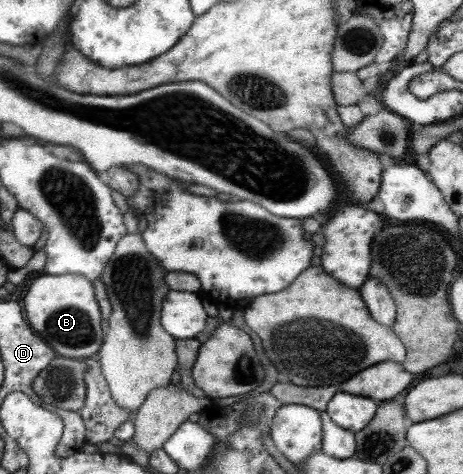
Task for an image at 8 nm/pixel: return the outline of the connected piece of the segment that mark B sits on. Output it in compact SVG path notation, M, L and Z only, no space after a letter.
M39 273L22 299L26 319L41 339L65 358L84 359L96 355L103 341L100 311L93 286L78 274L48 275Z

